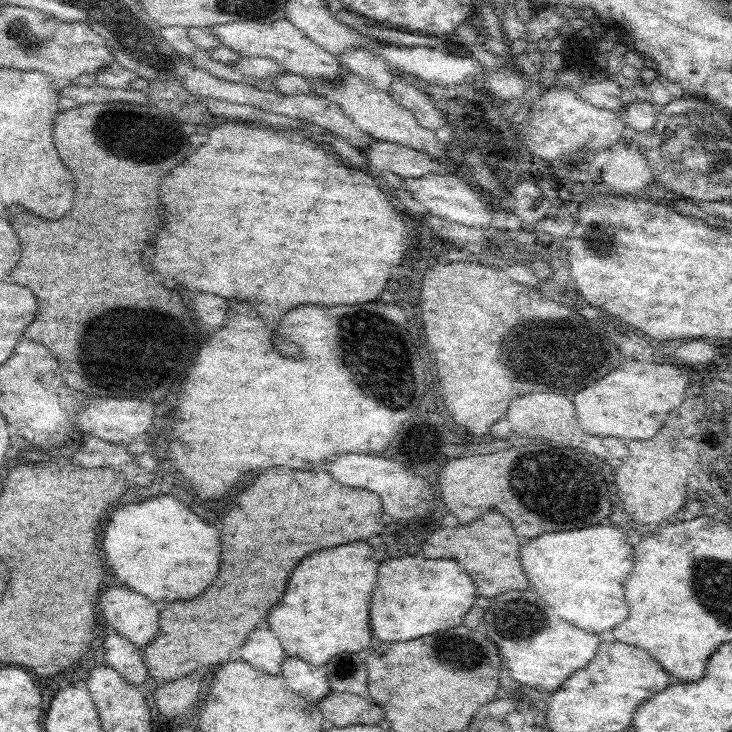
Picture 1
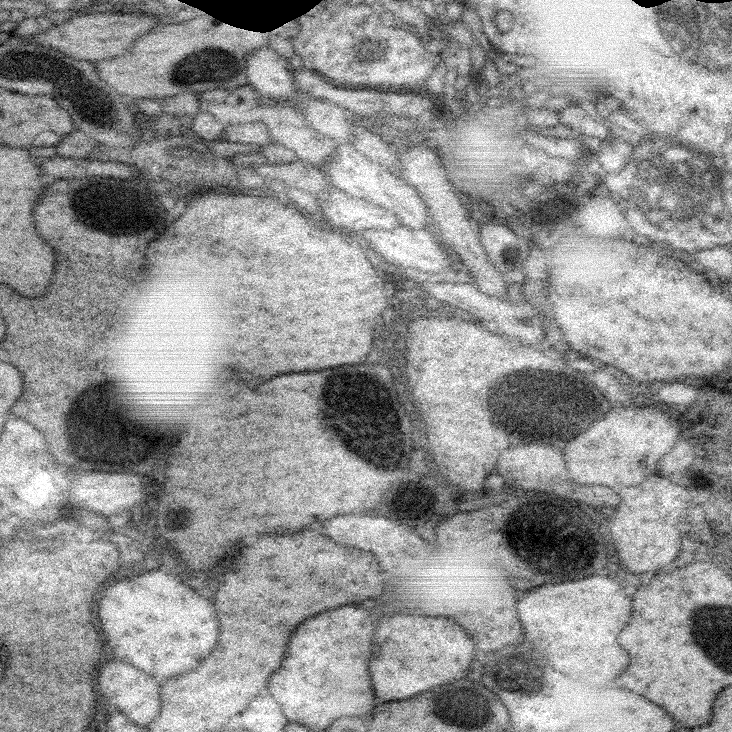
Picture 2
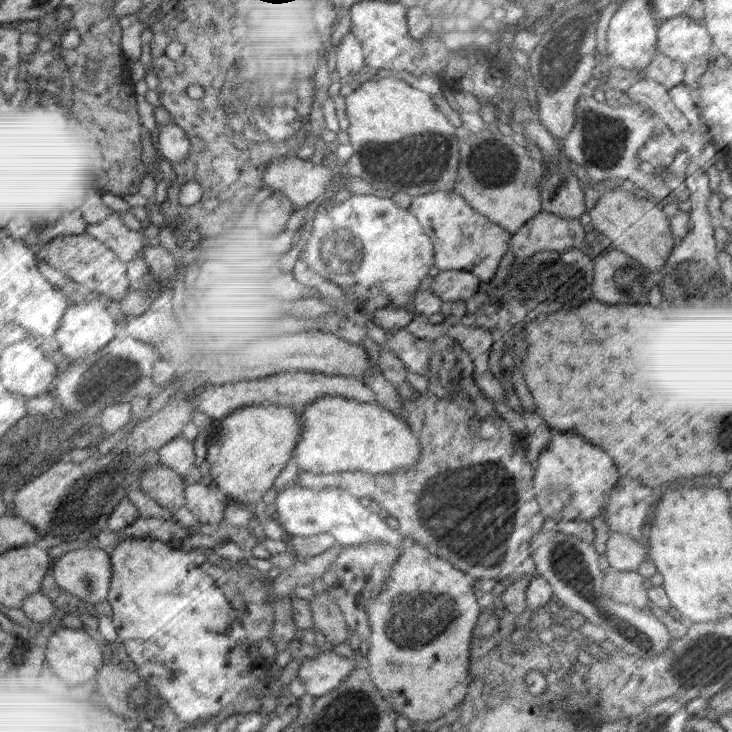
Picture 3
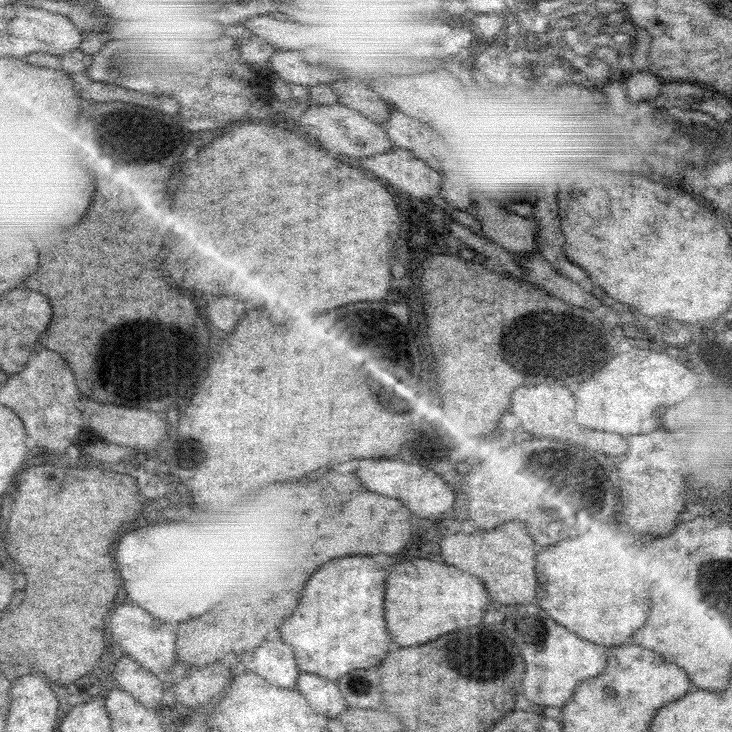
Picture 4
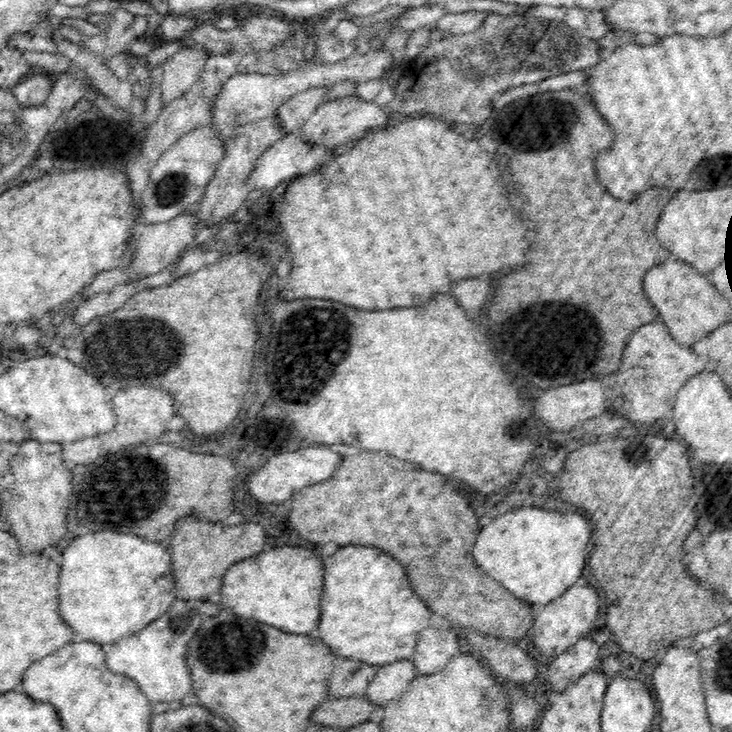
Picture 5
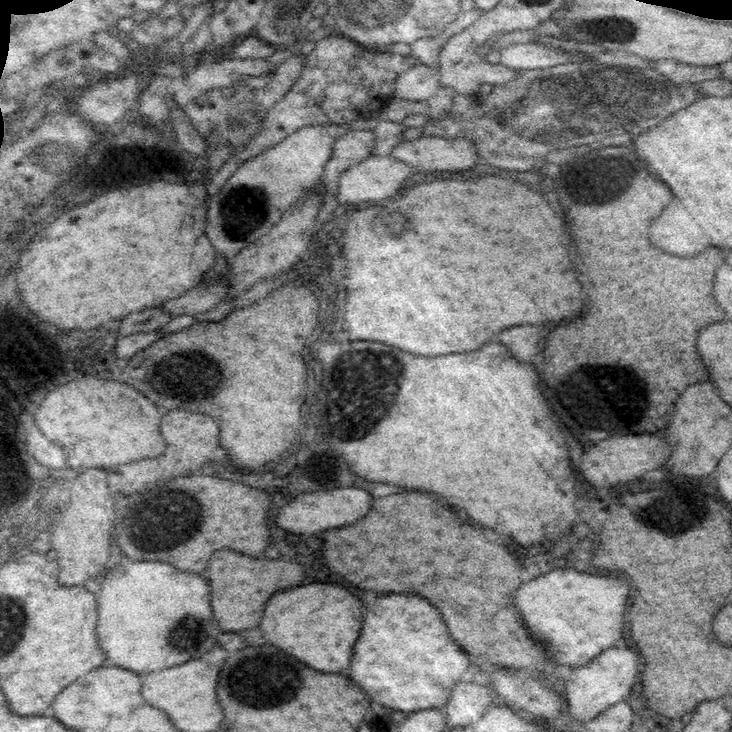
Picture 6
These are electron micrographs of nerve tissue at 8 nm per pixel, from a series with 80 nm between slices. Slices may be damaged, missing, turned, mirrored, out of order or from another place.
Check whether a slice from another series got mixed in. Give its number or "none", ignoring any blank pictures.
3

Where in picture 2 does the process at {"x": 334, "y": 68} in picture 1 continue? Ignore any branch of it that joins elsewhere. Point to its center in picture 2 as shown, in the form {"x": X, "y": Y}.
{"x": 240, "y": 105}

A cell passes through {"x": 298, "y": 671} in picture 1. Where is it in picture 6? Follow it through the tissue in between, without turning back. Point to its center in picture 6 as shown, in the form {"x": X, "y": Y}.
{"x": 419, "y": 730}

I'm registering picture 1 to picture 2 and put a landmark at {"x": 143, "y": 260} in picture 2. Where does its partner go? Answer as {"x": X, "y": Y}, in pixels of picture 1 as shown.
{"x": 166, "y": 190}

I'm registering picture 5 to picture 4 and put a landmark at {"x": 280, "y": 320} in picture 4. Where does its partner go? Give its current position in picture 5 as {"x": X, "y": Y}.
{"x": 421, "y": 305}

